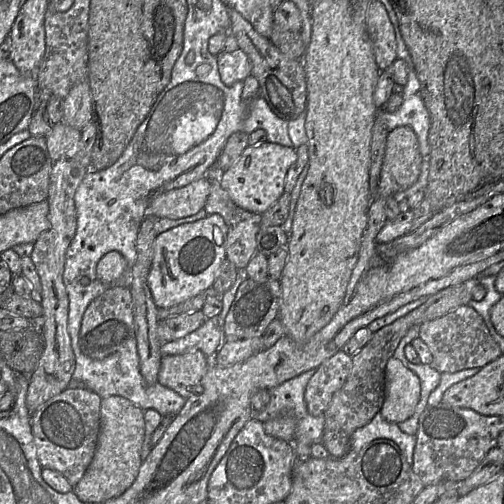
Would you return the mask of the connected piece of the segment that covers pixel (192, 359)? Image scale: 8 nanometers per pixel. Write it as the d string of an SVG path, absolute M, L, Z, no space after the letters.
M200 350L162 356L157 383L188 399L202 393L201 380L209 366L209 359Z

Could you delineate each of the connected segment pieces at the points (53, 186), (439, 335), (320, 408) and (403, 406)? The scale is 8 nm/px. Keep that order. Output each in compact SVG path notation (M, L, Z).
M65 123L52 126L46 136L46 144L52 161L49 190L49 227L33 243L30 255L41 281L41 292L36 295L43 307L42 337L44 350L37 368L30 375L26 405L33 414L43 403L68 388L75 370L75 355L68 332L69 300L63 281L66 252L77 228L75 193L86 173L91 169L91 159L85 153L81 131Z
M468 305L460 306L440 318L421 324L419 338L425 342L432 353L433 361L430 366L439 373L482 368L503 355L482 317Z
M342 350L324 361L308 381L304 399L311 416L324 416L334 394L344 385L352 368L352 356Z
M391 357L385 369L385 400L380 410L387 422L399 424L415 411L421 394L420 380L402 362Z

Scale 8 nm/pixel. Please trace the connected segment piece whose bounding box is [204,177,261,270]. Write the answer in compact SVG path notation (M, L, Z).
M210 179L211 188L204 210L208 215L219 214L227 226L226 259L238 270L243 270L257 252L256 235L261 214L237 206L218 179Z

